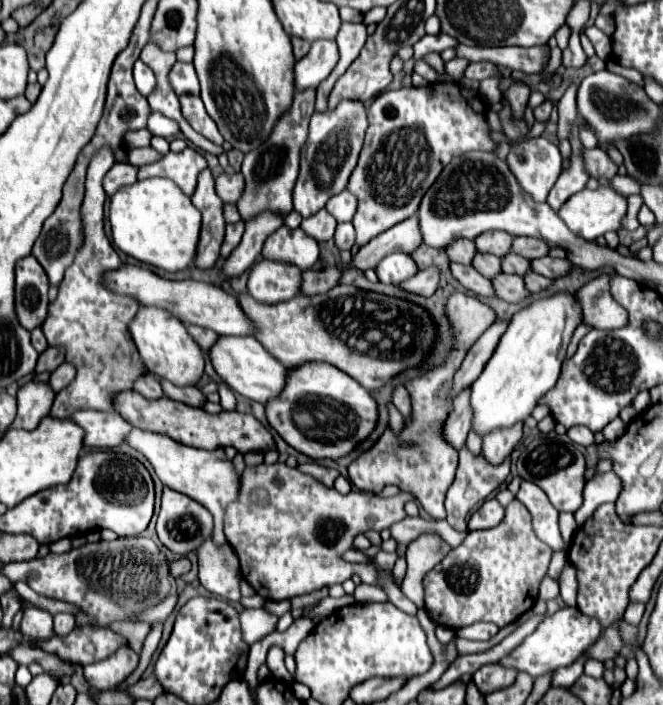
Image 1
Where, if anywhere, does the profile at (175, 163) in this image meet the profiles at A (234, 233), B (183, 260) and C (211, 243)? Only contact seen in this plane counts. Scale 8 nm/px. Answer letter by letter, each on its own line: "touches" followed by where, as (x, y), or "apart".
A: apart
B: touches (167, 178)
C: touches (197, 179)

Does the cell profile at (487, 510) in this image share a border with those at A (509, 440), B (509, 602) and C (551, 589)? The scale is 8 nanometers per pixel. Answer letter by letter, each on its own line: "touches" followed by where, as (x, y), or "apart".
A: apart
B: touches (492, 526)
C: apart

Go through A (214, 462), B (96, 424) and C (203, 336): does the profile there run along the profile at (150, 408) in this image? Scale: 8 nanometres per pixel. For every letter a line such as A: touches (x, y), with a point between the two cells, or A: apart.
A: touches (176, 440)
B: touches (124, 418)
C: apart

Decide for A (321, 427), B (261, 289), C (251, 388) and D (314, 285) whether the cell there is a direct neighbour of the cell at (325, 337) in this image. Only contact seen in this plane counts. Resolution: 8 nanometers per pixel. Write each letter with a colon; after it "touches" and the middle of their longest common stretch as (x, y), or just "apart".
A: touches (337, 368)
B: touches (270, 304)
C: touches (270, 352)
D: touches (319, 293)

